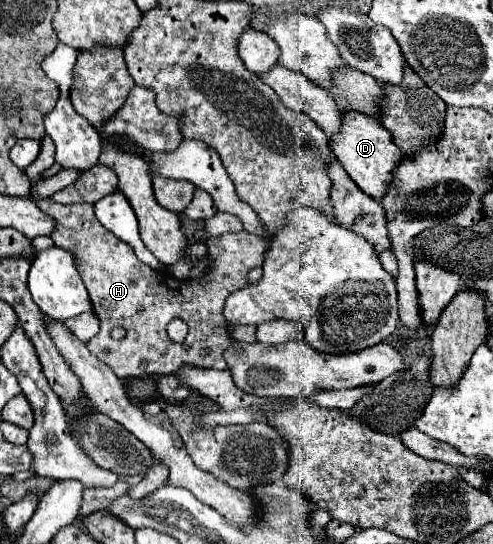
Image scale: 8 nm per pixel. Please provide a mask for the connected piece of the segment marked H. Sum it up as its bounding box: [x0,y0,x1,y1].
[34,197,270,379]

